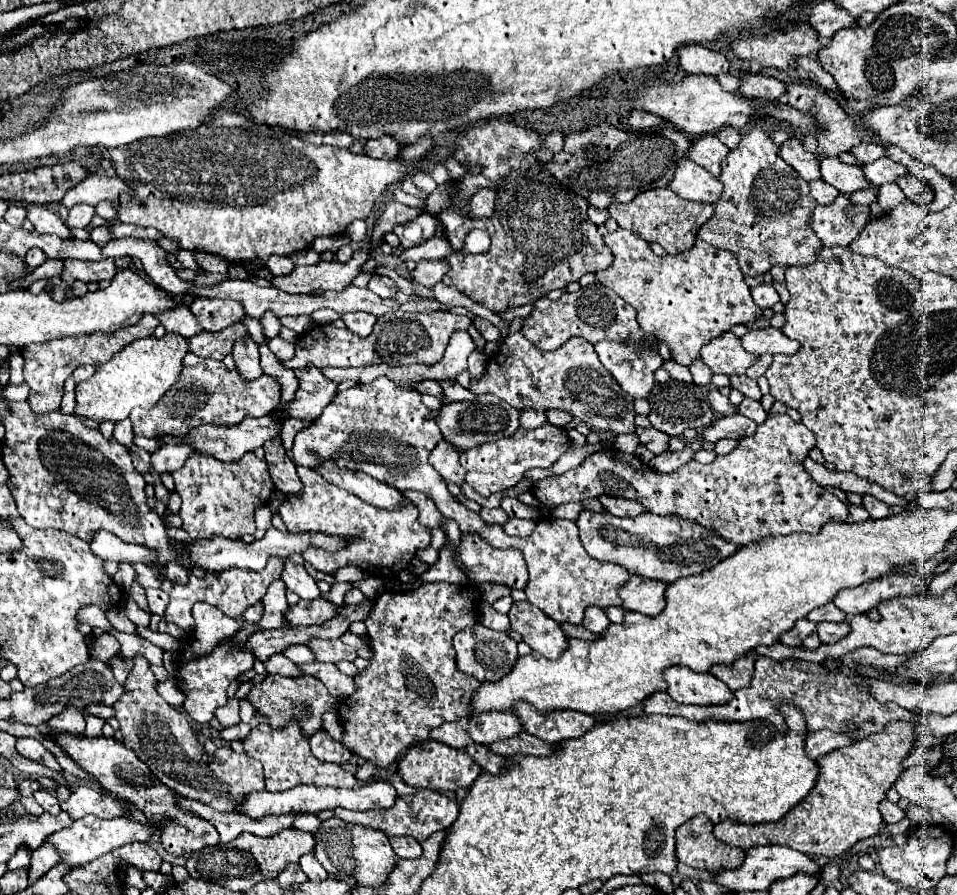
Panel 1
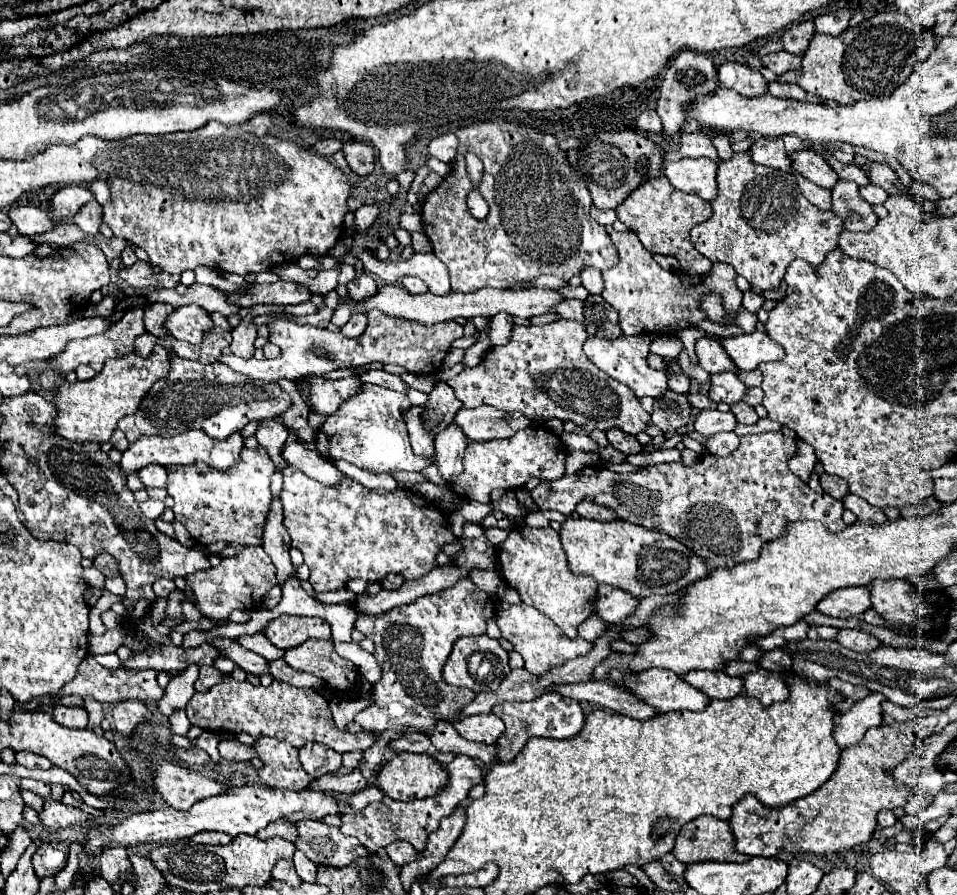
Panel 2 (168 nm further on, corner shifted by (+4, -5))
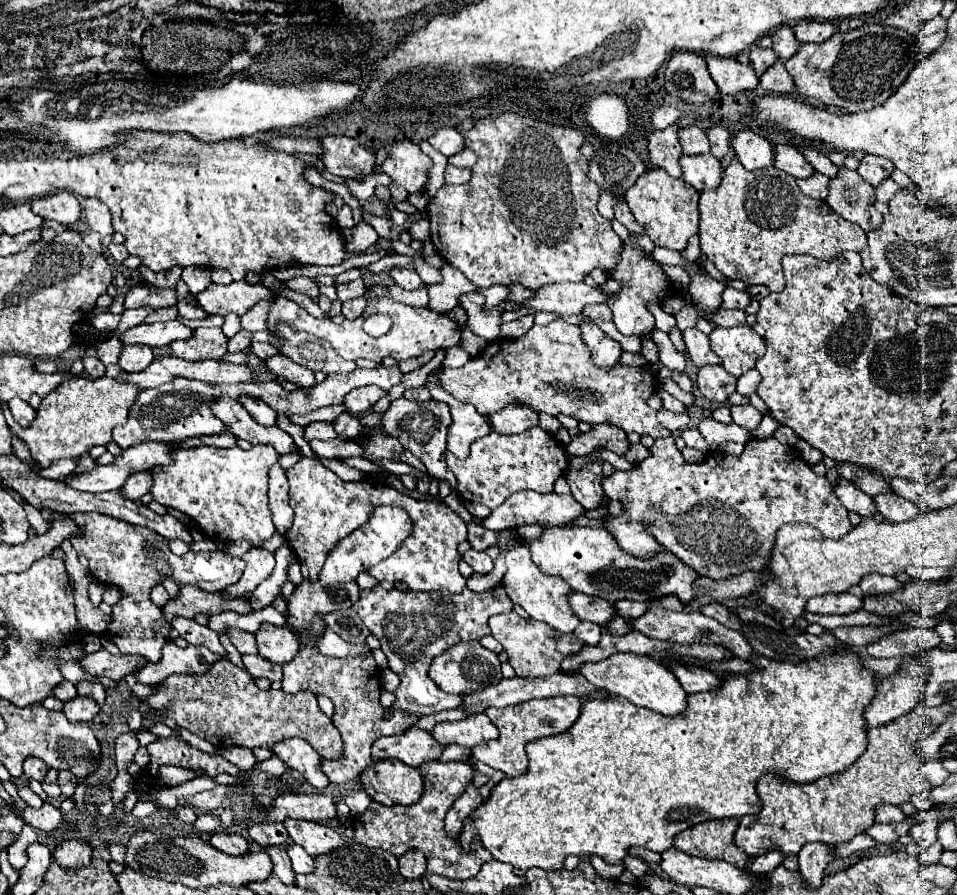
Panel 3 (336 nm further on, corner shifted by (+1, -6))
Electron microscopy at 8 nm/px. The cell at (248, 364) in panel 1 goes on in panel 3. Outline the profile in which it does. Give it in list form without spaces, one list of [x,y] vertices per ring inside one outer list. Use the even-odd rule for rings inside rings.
[[[259,302],[253,308],[249,308],[243,316],[241,316],[241,328],[247,332],[257,332],[257,330],[265,330],[265,320],[267,320],[267,312],[269,312],[271,302]]]

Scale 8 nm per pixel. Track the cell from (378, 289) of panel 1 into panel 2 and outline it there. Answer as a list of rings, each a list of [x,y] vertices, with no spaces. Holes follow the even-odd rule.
[[[360,275],[354,281],[350,281],[346,287],[348,287],[348,297],[354,301],[362,301],[366,297],[372,297],[378,291],[378,287],[370,275]]]

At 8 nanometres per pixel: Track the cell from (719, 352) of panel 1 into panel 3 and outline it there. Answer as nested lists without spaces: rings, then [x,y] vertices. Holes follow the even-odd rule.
[[[697,328],[685,330],[683,340],[687,344],[687,352],[693,360],[695,366],[711,366],[711,364],[721,364],[721,358],[709,348],[709,336],[699,332]]]

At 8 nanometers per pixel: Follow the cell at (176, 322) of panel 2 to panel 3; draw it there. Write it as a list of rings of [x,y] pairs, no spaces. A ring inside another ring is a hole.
[[[179,320],[169,322],[155,322],[155,324],[139,324],[127,330],[121,340],[123,344],[147,344],[151,348],[167,346],[175,340],[185,340],[193,336],[193,328],[185,326]]]

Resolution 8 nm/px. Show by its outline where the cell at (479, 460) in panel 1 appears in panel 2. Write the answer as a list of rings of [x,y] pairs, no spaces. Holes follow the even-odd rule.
[[[526,427],[510,439],[470,441],[464,453],[464,471],[450,481],[450,489],[462,499],[480,503],[490,501],[494,489],[518,489],[526,481],[538,477],[540,481],[556,481],[566,471],[566,447],[558,435],[544,427]]]

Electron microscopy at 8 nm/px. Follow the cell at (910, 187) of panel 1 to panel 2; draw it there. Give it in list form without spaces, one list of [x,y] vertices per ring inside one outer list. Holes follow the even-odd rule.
[[[864,163],[862,169],[868,173],[868,179],[870,179],[872,185],[886,189],[890,195],[906,195],[902,191],[902,185],[896,179],[896,173],[888,165],[884,165],[884,163]]]

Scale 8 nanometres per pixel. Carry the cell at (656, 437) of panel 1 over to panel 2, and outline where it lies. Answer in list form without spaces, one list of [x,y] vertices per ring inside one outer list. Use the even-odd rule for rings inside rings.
[[[610,429],[610,431],[606,431],[606,437],[608,437],[608,443],[610,443],[614,449],[618,449],[618,451],[622,451],[622,453],[626,453],[626,455],[630,455],[630,453],[640,453],[640,451],[642,451],[642,445],[638,443],[638,439],[636,439],[634,435],[624,433],[624,431]]]

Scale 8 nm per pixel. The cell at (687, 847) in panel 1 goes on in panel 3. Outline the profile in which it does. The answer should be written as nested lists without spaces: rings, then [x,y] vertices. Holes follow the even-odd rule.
[[[707,820],[689,830],[683,830],[675,838],[675,848],[699,858],[719,858],[737,868],[747,868],[749,856],[739,850],[733,842],[733,834],[737,830],[739,820]]]

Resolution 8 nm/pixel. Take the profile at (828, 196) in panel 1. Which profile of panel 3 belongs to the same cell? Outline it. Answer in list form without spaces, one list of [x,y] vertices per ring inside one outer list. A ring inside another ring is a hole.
[[[819,172],[813,174],[813,176],[807,178],[807,180],[797,180],[797,184],[799,184],[801,192],[807,194],[807,196],[811,196],[813,200],[825,202],[825,198],[827,198],[827,194],[829,194],[829,178],[823,176],[823,174],[819,174]]]

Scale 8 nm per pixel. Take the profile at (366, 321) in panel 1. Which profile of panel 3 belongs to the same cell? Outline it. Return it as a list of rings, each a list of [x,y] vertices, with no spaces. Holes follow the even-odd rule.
[[[365,298],[347,300],[347,302],[343,304],[343,316],[345,316],[347,320],[357,320],[357,318],[365,312],[365,304],[367,304]]]

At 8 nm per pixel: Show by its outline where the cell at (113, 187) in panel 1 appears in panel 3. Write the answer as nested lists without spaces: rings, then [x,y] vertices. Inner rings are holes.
[[[59,192],[51,194],[39,200],[31,202],[31,208],[35,214],[39,214],[45,220],[57,220],[59,224],[75,224],[81,214],[81,206],[75,194],[71,192]]]

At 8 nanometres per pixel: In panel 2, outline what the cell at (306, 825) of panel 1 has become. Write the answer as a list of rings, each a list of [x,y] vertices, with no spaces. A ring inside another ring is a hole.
[[[274,821],[274,823],[270,823],[266,829],[258,831],[256,835],[258,835],[260,839],[280,837],[280,839],[286,839],[286,841],[294,841],[298,833],[294,833],[294,823],[288,823],[288,821]]]

